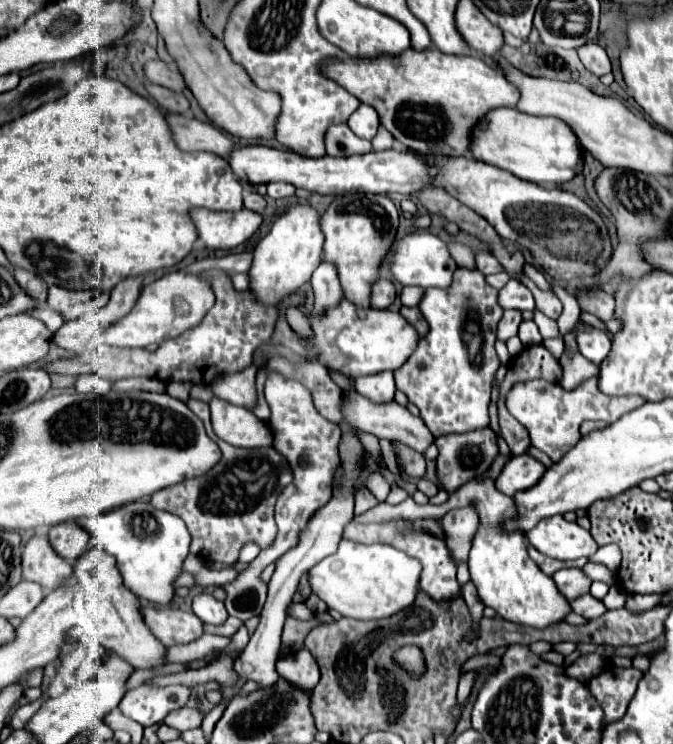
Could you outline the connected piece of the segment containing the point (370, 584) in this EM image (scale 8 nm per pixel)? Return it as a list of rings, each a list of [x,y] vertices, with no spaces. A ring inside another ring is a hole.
[[[341,539],[337,553],[311,567],[309,587],[329,609],[339,611],[343,617],[369,621],[391,617],[399,609],[411,605],[419,587],[419,573],[419,561],[391,545],[363,545]]]

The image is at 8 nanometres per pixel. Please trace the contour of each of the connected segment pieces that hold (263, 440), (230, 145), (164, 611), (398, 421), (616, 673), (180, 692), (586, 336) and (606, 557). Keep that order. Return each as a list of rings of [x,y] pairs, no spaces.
[[[219,397],[209,401],[211,423],[215,435],[235,447],[263,447],[271,445],[273,437],[269,427],[255,417],[255,413],[231,405]]]
[[[167,115],[167,123],[173,131],[173,139],[183,151],[209,151],[223,159],[229,157],[231,151],[239,149],[235,139],[223,129],[199,121],[193,115]]]
[[[145,607],[143,617],[151,633],[165,645],[187,645],[203,635],[203,623],[195,613],[187,613],[173,607]]]
[[[349,393],[347,397],[341,399],[341,413],[343,413],[343,421],[347,421],[351,427],[355,427],[359,431],[367,431],[379,439],[401,441],[419,453],[423,453],[435,441],[435,437],[431,435],[427,425],[419,417],[411,415],[397,401],[389,401],[387,405],[375,405],[375,401],[367,401],[367,397],[363,397],[361,393]]]
[[[609,665],[589,681],[589,689],[605,711],[605,723],[619,721],[637,689],[637,681],[643,677],[639,669]]]
[[[141,685],[125,693],[119,709],[125,717],[141,723],[143,727],[161,723],[171,711],[183,707],[191,697],[191,689],[183,685],[147,687]]]
[[[583,325],[577,331],[577,345],[579,345],[579,353],[597,365],[607,357],[611,349],[609,337],[601,329],[595,329],[591,325]]]
[[[603,545],[589,559],[595,561],[595,563],[603,563],[611,571],[615,571],[619,567],[619,563],[621,563],[621,551],[619,551],[617,545]]]

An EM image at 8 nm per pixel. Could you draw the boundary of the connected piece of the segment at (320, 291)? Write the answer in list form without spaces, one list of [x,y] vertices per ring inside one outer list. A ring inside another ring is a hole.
[[[321,261],[321,265],[315,269],[311,277],[311,285],[315,291],[315,309],[325,309],[329,305],[335,305],[343,295],[339,277],[335,273],[335,265],[329,261]]]

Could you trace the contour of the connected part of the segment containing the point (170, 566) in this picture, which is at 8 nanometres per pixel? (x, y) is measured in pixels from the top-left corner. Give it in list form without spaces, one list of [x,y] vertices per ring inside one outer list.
[[[133,501],[105,515],[99,515],[97,519],[91,519],[87,531],[99,547],[115,557],[123,583],[137,597],[149,599],[153,603],[171,601],[171,583],[181,573],[181,563],[187,557],[191,543],[191,535],[179,517],[155,509],[151,503]]]

